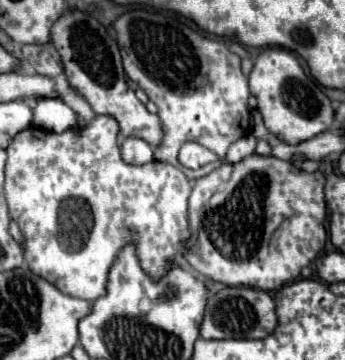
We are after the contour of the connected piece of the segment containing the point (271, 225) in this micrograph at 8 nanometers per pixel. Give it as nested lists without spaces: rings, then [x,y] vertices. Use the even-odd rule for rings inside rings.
[[[250,154],[238,164],[222,164],[208,176],[196,180],[190,194],[190,224],[192,240],[184,252],[186,262],[204,278],[226,286],[250,286],[260,290],[280,290],[300,278],[300,270],[318,256],[328,240],[328,204],[324,198],[324,174],[304,172],[294,162],[274,156]]]

